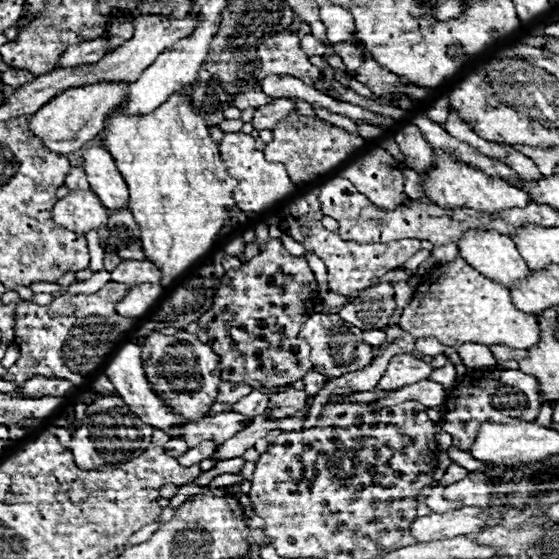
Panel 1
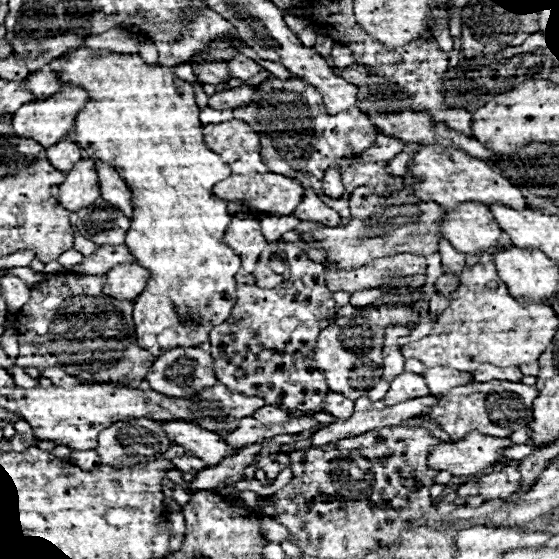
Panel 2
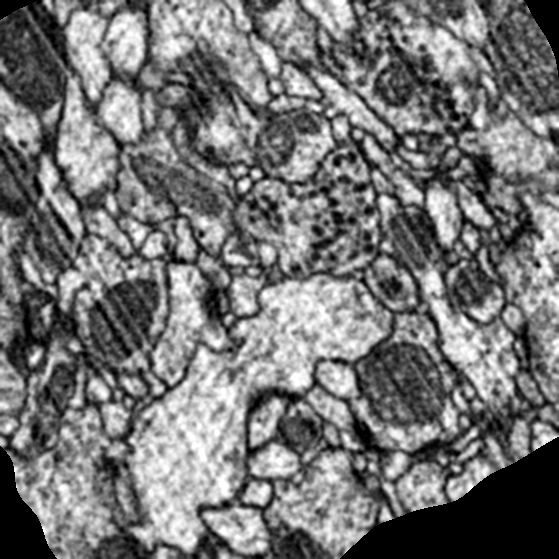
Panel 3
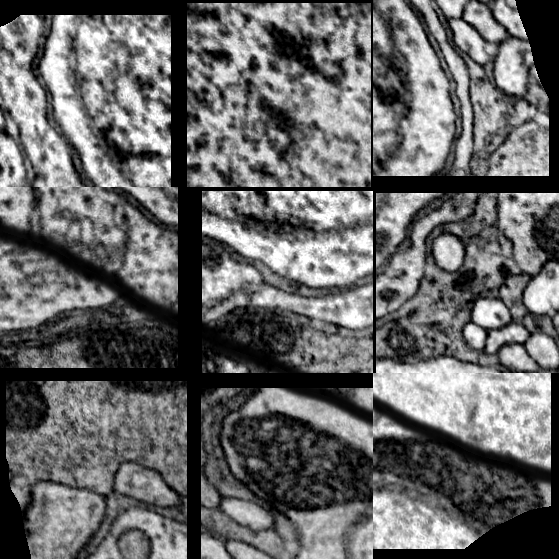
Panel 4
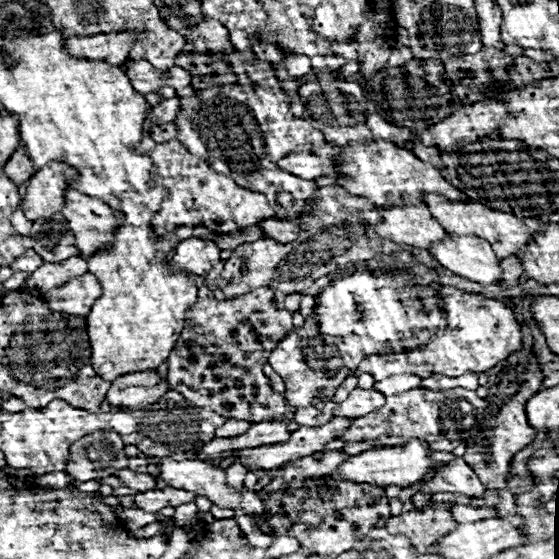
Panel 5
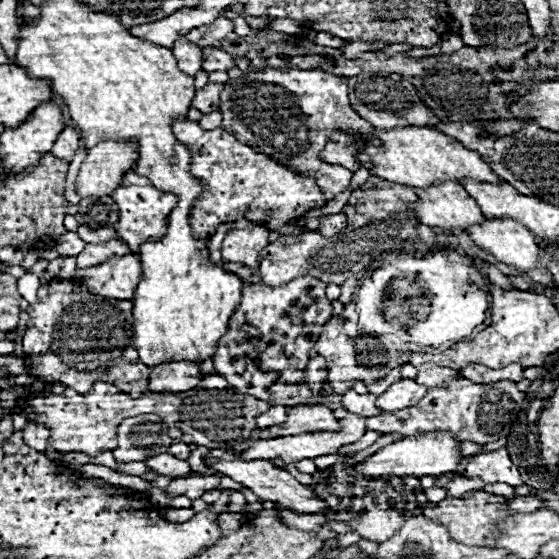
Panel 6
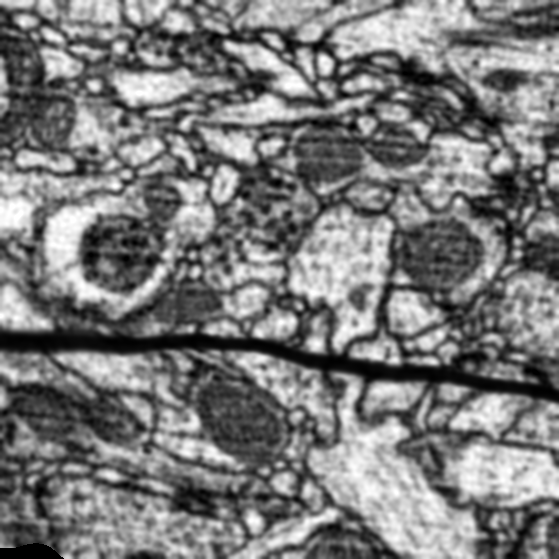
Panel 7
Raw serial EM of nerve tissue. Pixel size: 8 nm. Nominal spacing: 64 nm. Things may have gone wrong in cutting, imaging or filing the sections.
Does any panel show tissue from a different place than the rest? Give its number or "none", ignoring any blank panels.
4

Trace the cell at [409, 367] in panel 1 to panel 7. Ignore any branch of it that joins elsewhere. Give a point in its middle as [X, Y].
[140, 151]

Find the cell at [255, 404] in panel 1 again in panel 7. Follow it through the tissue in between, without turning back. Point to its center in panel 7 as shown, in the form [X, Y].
[268, 146]

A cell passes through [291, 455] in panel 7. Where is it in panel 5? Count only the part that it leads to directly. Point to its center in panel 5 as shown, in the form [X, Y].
[161, 115]

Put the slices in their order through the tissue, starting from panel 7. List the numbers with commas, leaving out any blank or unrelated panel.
7, 6, 5, 3, 2, 1

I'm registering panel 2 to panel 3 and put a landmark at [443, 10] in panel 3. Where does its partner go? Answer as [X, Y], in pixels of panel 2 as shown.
[394, 553]

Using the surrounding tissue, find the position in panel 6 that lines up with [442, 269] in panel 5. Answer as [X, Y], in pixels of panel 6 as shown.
[487, 261]

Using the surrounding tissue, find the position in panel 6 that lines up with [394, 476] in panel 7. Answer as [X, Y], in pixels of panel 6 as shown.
[102, 77]

